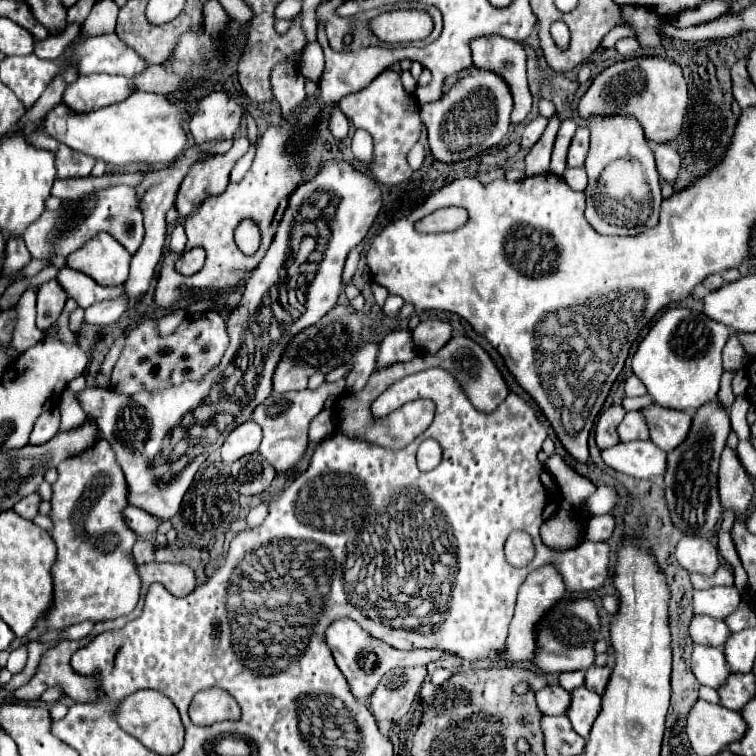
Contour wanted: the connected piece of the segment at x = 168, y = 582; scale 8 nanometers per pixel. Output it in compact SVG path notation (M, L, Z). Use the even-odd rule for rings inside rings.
M146 563L140 565L138 575L142 579L142 591L140 595L146 595L146 589L158 581L162 583L174 597L184 597L194 591L196 587L196 575L186 565L172 565L172 563Z

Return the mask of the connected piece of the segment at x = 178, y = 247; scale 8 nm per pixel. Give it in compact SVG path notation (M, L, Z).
M178 224L170 235L169 249L174 253L182 253L185 249L187 237L182 224Z

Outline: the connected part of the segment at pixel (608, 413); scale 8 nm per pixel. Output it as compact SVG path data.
M610 405L606 411L600 413L600 417L596 421L596 445L600 449L612 447L614 443L620 441L618 433L616 433L616 427L622 421L624 413L626 411L622 409L622 405Z

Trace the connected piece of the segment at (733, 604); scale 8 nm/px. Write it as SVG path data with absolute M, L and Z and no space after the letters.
M712 587L704 591L694 591L694 613L710 615L714 619L728 617L740 603L740 593L736 587Z

